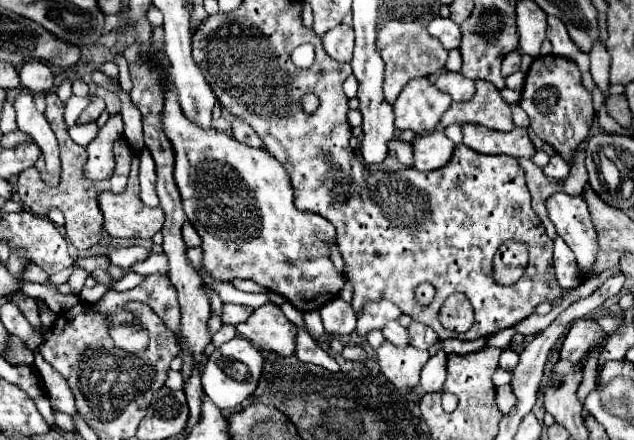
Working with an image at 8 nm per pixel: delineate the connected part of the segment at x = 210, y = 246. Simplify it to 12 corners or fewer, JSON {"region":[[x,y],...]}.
{"region":[[187,120],[163,132],[201,272],[301,312],[345,284],[335,226],[295,208],[267,150]]}

